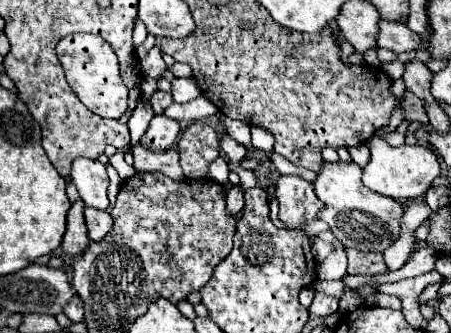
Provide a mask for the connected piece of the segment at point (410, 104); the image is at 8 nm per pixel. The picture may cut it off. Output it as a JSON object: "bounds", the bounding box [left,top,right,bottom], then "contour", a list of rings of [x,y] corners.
{"bounds":[401,91,429,125],"contour":[[[407,91],[405,93],[405,97],[401,99],[401,105],[403,105],[403,109],[405,109],[405,119],[407,121],[421,121],[423,125],[429,121],[427,119],[427,113],[425,113],[425,109],[423,109],[423,101],[419,99],[419,97],[415,97],[411,91]]]}

